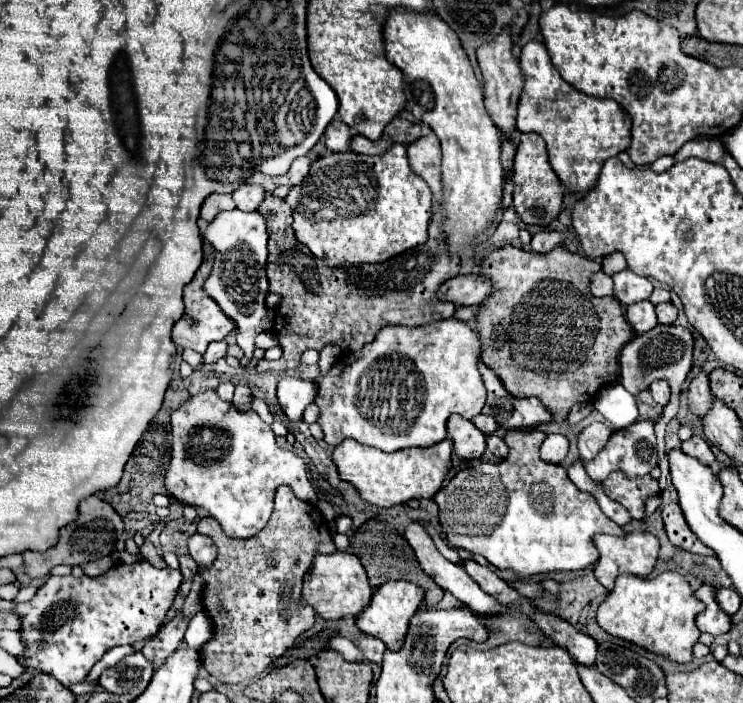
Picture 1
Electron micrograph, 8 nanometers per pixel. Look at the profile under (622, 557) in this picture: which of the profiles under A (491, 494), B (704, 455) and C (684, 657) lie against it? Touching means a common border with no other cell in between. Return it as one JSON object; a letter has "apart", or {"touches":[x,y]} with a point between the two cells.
{"A":{"touches":[604,534]},"B":"apart","C":{"touches":[626,573]}}

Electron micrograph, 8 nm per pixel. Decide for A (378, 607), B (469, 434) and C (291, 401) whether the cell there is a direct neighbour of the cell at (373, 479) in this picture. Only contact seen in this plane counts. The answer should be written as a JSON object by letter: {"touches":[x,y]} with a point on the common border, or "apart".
{"A":"apart","B":{"touches":[452,447]},"C":"apart"}

